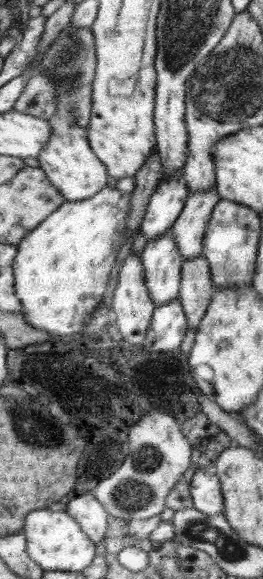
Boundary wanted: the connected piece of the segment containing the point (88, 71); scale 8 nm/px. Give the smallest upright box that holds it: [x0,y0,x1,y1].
[36,26,110,201]

